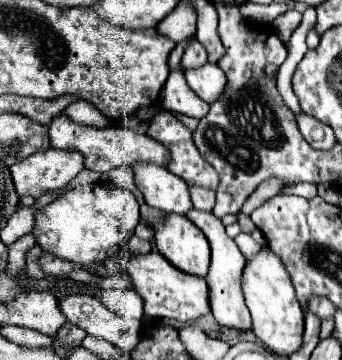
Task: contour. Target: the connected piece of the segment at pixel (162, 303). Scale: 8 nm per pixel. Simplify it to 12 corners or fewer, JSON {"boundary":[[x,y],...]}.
{"boundary":[[121,250],[99,272],[127,270],[145,316],[193,320],[211,312],[205,278],[159,252],[127,262]]}

